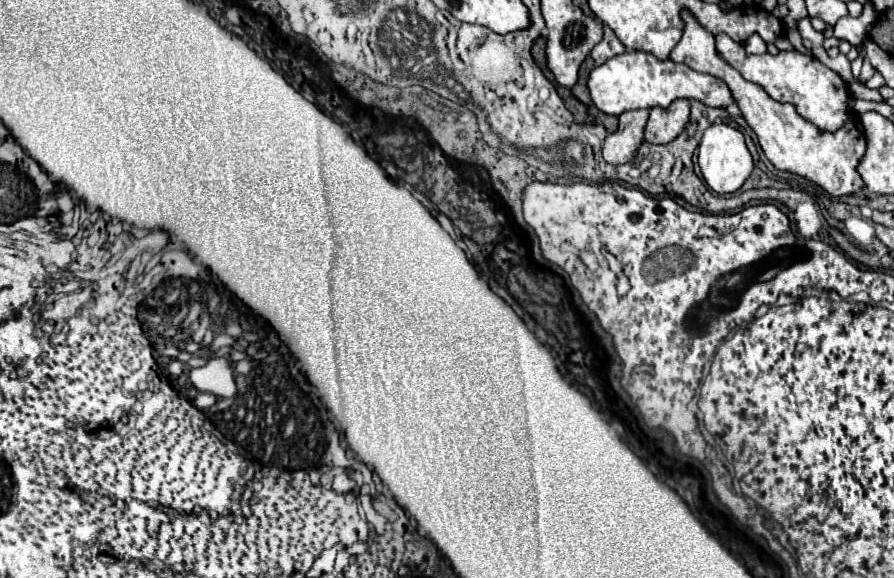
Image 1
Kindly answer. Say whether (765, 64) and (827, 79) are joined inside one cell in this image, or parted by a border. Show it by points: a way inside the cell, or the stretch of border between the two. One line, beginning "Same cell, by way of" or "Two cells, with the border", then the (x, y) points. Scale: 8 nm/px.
Same cell, by way of (792, 78)

